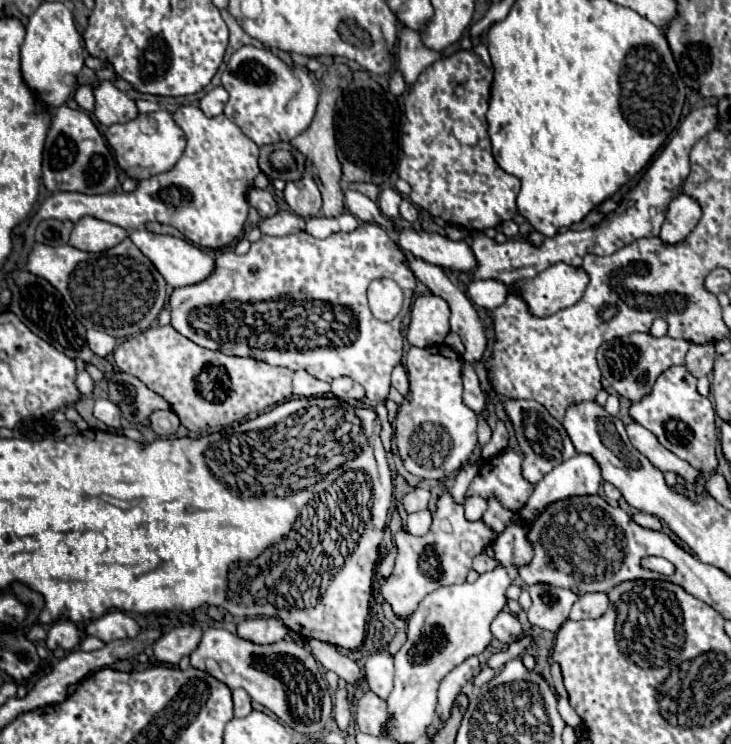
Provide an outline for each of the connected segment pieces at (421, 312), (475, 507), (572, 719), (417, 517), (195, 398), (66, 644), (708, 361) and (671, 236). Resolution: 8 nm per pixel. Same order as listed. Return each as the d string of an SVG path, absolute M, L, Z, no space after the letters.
M420 295L412 305L412 319L410 319L410 327L408 327L408 333L406 333L408 343L414 345L414 347L420 347L420 349L440 345L448 331L450 331L448 305L444 303L444 299L440 299L436 295Z
M468 499L466 501L466 515L468 519L476 521L482 517L482 513L486 511L486 501L484 499Z
M558 696L557 701L558 711L565 723L571 727L578 726L581 723L581 718L570 706L569 699Z
M426 509L426 511L418 511L418 513L408 515L404 529L406 529L410 535L426 535L430 523L432 523L432 515L430 515L430 511Z
M156 325L138 337L124 339L114 349L114 361L120 371L138 377L148 389L168 401L180 423L192 433L200 433L206 427L242 423L252 413L260 415L292 397L290 369L204 349L180 335L172 325Z
M56 621L46 637L46 647L54 651L56 647L62 647L66 651L74 649L80 643L80 629L70 621Z
M692 343L686 355L686 369L694 377L700 377L700 371L704 371L706 376L712 371L715 357L715 346L712 343L706 343L706 345Z
M678 195L666 213L666 223L662 225L660 239L664 245L676 245L684 241L690 231L698 225L700 221L700 205L688 197L688 195Z

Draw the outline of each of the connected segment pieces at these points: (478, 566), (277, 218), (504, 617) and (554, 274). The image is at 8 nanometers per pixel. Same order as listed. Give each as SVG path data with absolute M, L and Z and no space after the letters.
M478 555L474 558L472 563L472 569L478 571L478 573L486 573L486 571L492 571L492 567L496 567L496 561L487 555Z
M278 211L274 217L260 221L260 231L264 235L290 235L304 229L304 219L292 211Z
M502 611L502 613L492 621L492 633L494 633L494 637L496 637L500 643L504 643L504 645L510 645L510 643L518 641L518 639L524 635L520 621L518 621L512 613L508 613L508 611Z
M554 263L552 267L548 267L540 275L536 275L536 279L526 279L526 281L514 283L508 289L522 295L522 299L528 303L528 307L534 315L546 317L546 315L552 315L560 309L576 305L580 301L580 297L584 295L588 283L590 283L590 277L582 267L572 267L568 263Z

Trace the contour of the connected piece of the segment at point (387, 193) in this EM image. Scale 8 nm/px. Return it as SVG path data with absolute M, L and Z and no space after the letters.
M384 189L382 193L380 193L380 199L378 199L378 207L380 207L380 211L386 215L386 217L390 217L390 219L396 219L398 217L398 205L400 205L400 201L402 201L402 195L396 191L396 189Z

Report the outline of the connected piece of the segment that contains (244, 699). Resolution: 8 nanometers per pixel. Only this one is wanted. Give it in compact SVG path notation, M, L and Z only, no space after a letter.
M234 689L232 697L234 697L234 717L246 717L252 711L250 695L244 689Z

